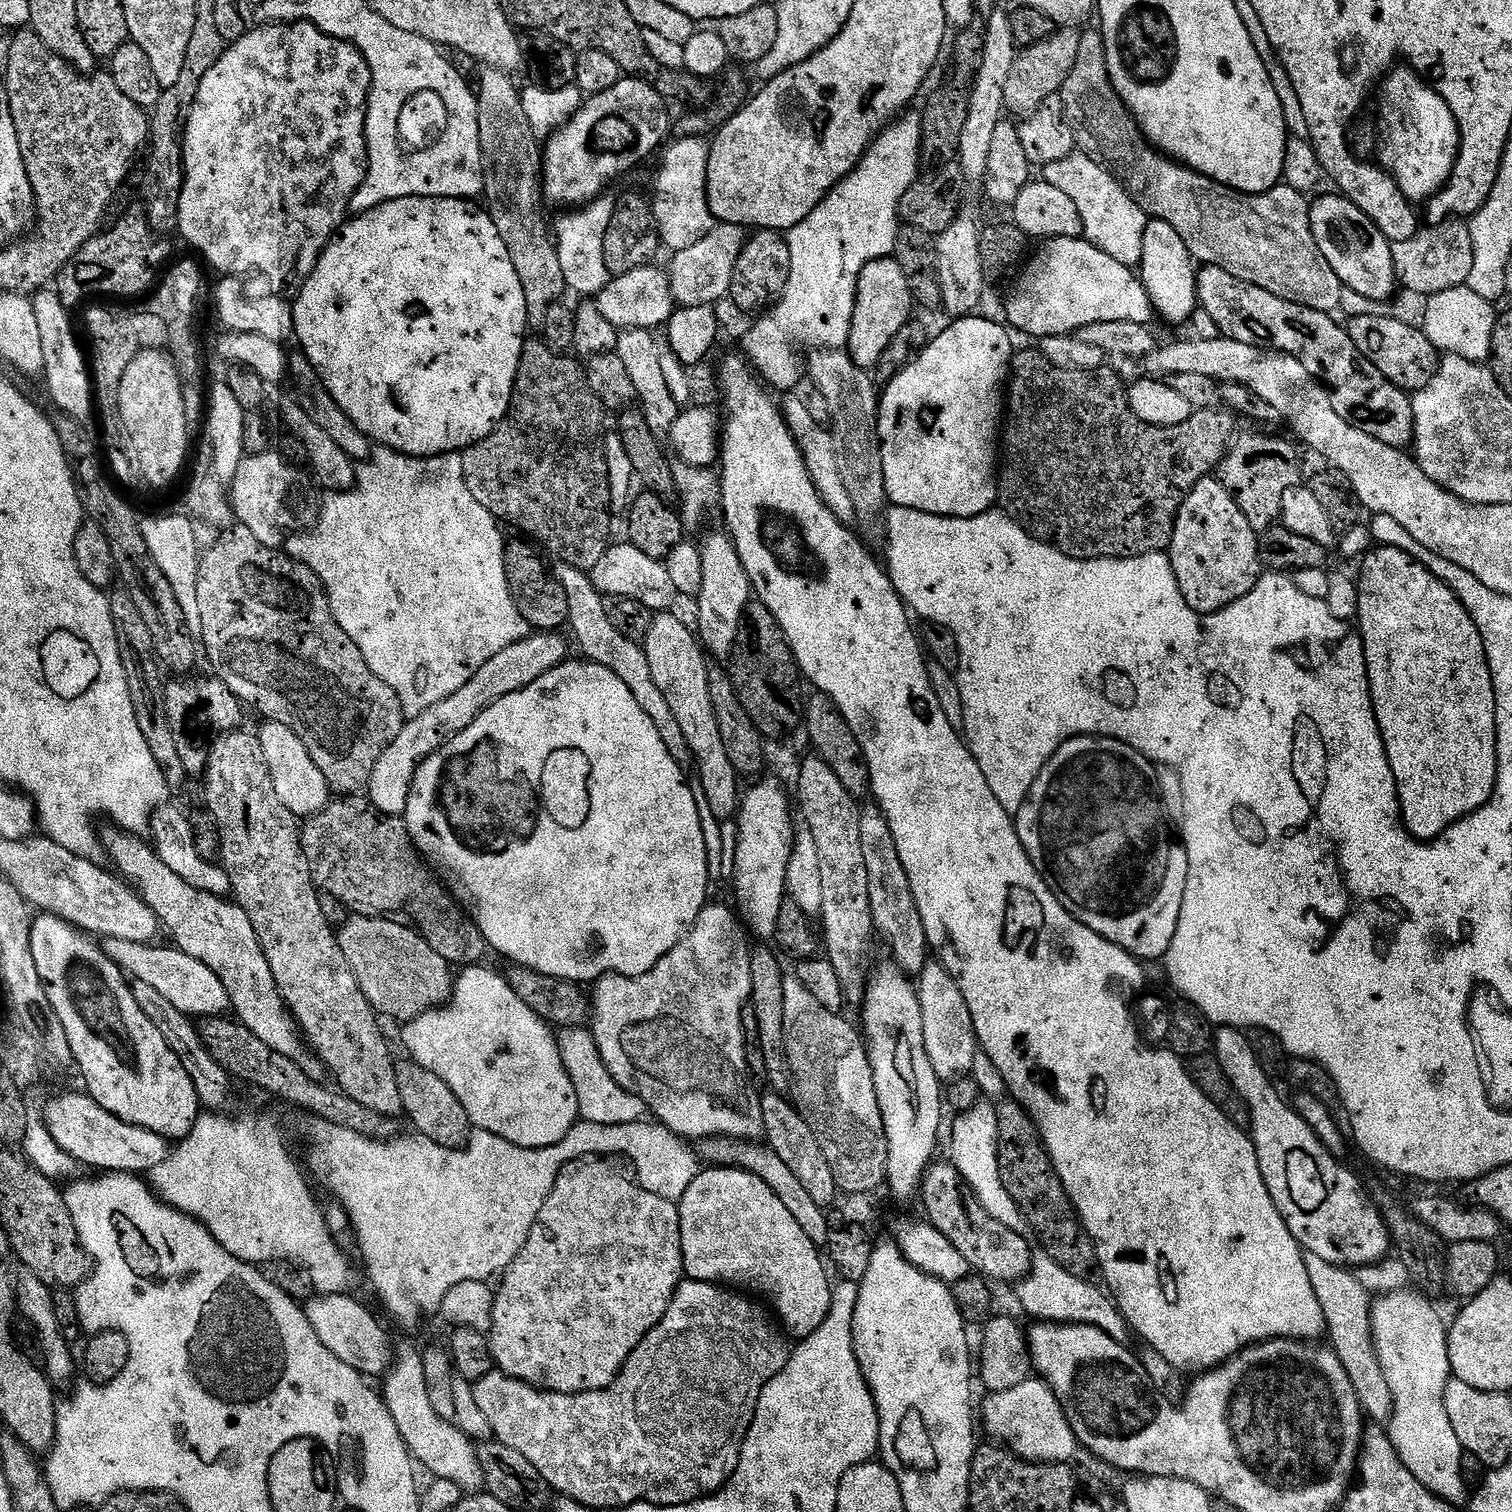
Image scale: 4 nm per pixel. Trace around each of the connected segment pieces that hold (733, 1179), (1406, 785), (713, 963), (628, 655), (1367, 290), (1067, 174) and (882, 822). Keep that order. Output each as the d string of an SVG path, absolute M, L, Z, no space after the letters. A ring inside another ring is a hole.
M705 1167L696 1173L694 1182L690 1182L686 1194L678 1201L678 1207L680 1253L684 1255L684 1271L689 1281L735 1286L737 1289L745 1288L740 1289L745 1293L757 1292L765 1296L776 1307L777 1314L784 1319L785 1326L796 1338L812 1336L818 1331L832 1305L833 1281L828 1281L821 1249L810 1242L810 1238L806 1238L802 1226L794 1222L790 1210L782 1206L782 1202L772 1193L770 1186L762 1182L762 1178L740 1168Z
M1390 546L1373 547L1363 557L1364 569L1358 575L1356 589L1360 597L1354 606L1355 615L1360 615L1358 635L1364 644L1364 657L1368 671L1368 689L1372 695L1372 705L1376 721L1380 727L1380 737L1386 750L1386 758L1390 762L1390 770L1396 783L1396 797L1400 799L1402 823L1409 833L1416 838L1436 838L1448 831L1454 824L1460 823L1465 816L1476 812L1496 790L1496 773L1498 757L1496 755L1496 687L1492 681L1492 671L1488 665L1488 656L1484 652L1484 644L1434 644L1434 640L1426 640L1426 628L1420 622L1406 614L1400 606L1396 606L1388 578L1390 578Z
M715 902L705 904L698 914L694 927L685 932L680 943L675 944L650 971L641 976L620 978L615 981L617 983L616 992L605 994L604 1008L598 1009L597 1012L595 1009L594 1019L591 1021L593 1024L590 1024L591 1034L596 1039L602 1060L614 1079L627 1092L637 1096L643 1102L645 1109L649 1113L653 1112L657 1116L655 1119L673 1136L679 1136L688 1142L693 1142L692 1140L703 1142L713 1138L756 1142L765 1135L762 1106L760 1105L761 1093L756 1092L755 1086L752 1085L752 1076L748 1073L748 1044L744 1041L744 1008L746 1012L752 998L752 979L750 978L752 952L747 944L750 936L745 925L738 919L737 913L733 909L732 912L724 904L715 904Z
M557 563L554 568L555 575L562 578L564 593L568 599L568 624L580 643L580 648L585 652L591 663L601 664L611 670L634 694L638 706L650 714L654 726L658 726L658 734L662 734L662 742L666 742L668 753L678 761L681 766L693 763L692 752L686 742L686 734L682 732L678 718L674 710L670 708L670 702L666 700L666 694L658 690L658 682L654 682L654 674L650 674L650 662L646 658L643 647L632 640L627 640L625 633L612 620L612 613L605 597L592 584L589 573L578 570L569 564ZM588 655L588 656L587 656Z
M1336 195L1320 196L1316 201L1313 199L1308 210L1308 221L1312 224L1312 233L1318 242L1318 250L1326 258L1326 262L1330 262L1334 274L1338 274L1338 278L1351 295L1353 292L1354 295L1365 296L1368 300L1384 300L1398 288L1396 267L1392 257L1393 241L1389 240L1384 231L1347 196Z
M1073 154L1051 161L1050 182L1070 194L1084 219L1083 235L1091 240L1109 261L1125 266L1139 265L1144 253L1144 231L1149 222L1148 213L1124 191L1124 186L1106 169L1083 154Z
M879 807L863 809L860 817L862 858L866 858L866 874L870 878L870 906L879 935L888 939L896 958L895 965L908 974L919 974L930 963L930 949L914 894L902 862L898 858L892 831Z

